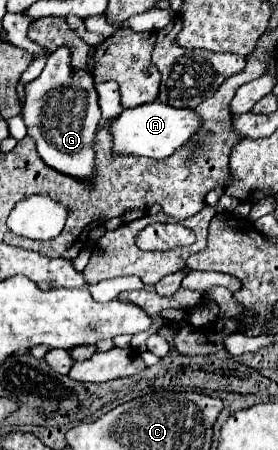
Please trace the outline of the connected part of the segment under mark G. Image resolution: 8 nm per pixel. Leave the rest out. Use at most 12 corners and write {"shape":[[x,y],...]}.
{"shape":[[69,51],[25,85],[37,153],[77,181],[95,177],[101,109]]}

